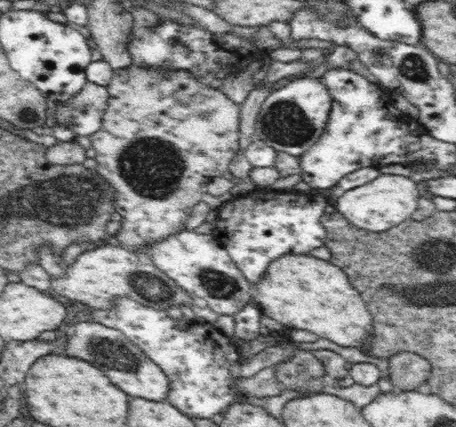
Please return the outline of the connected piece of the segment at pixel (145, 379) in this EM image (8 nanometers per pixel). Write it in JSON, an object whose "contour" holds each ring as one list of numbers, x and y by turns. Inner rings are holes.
{"contour":[[73,322,74,332,66,334,65,355,80,358,90,364,96,364,120,390,124,390,131,397,145,398,146,400,167,400,170,384,160,367,151,358,140,350,128,337,119,330,108,328,97,322]]}

